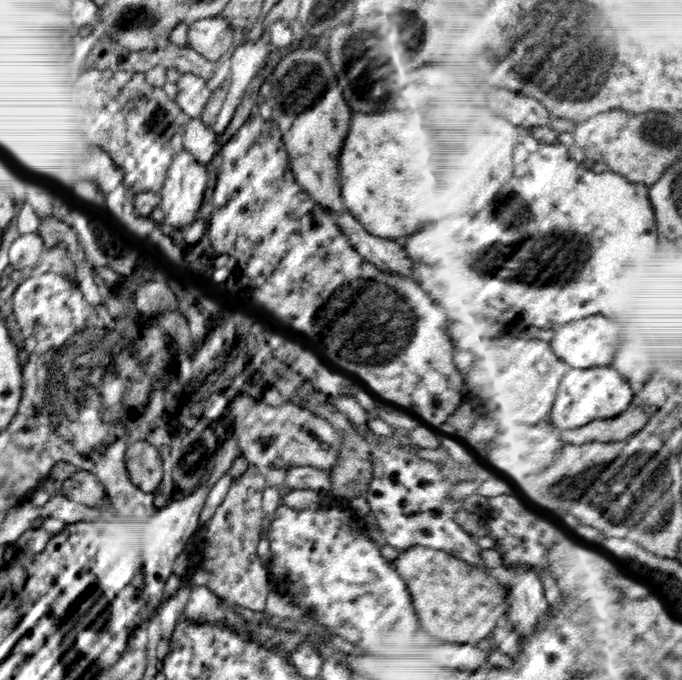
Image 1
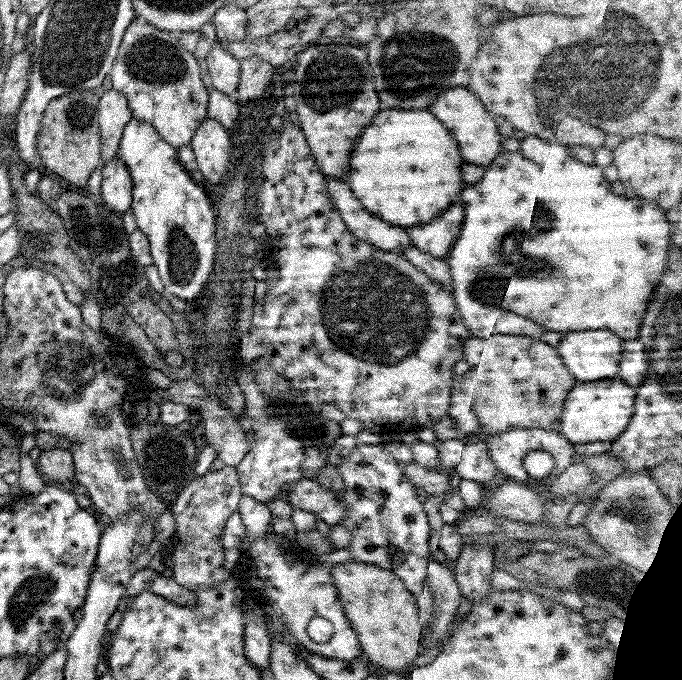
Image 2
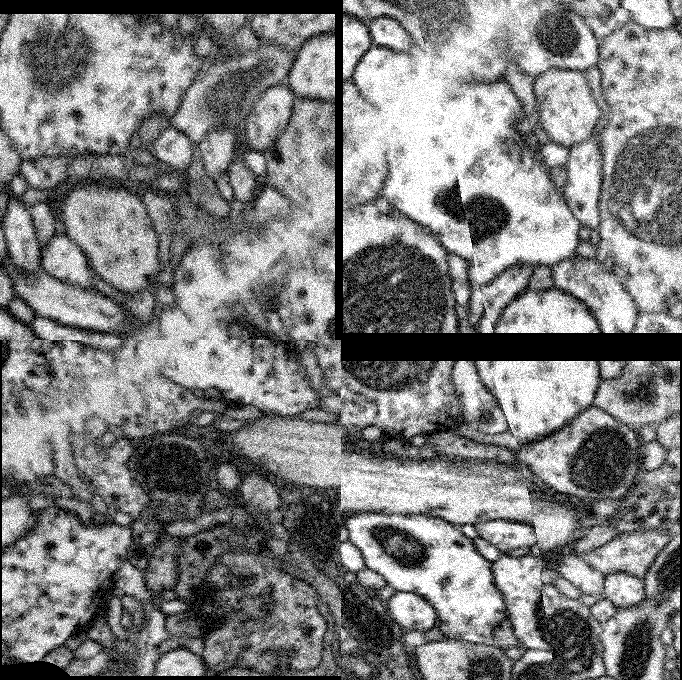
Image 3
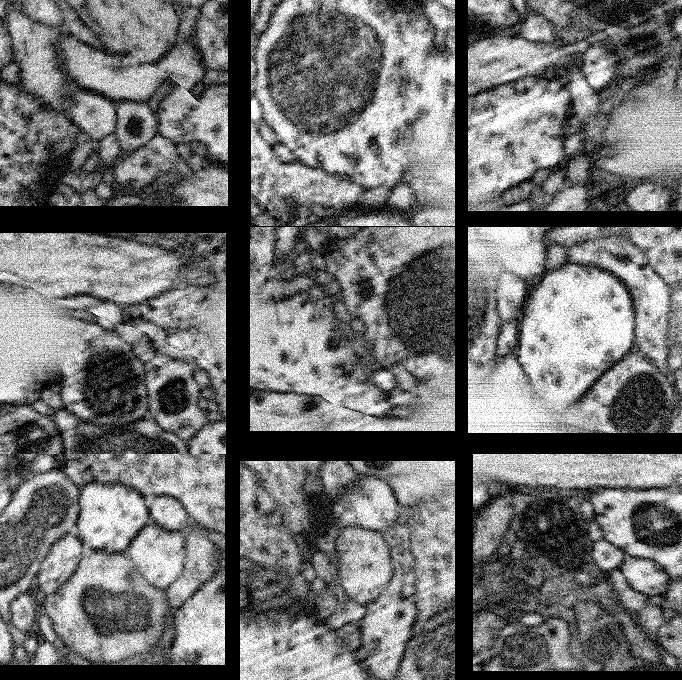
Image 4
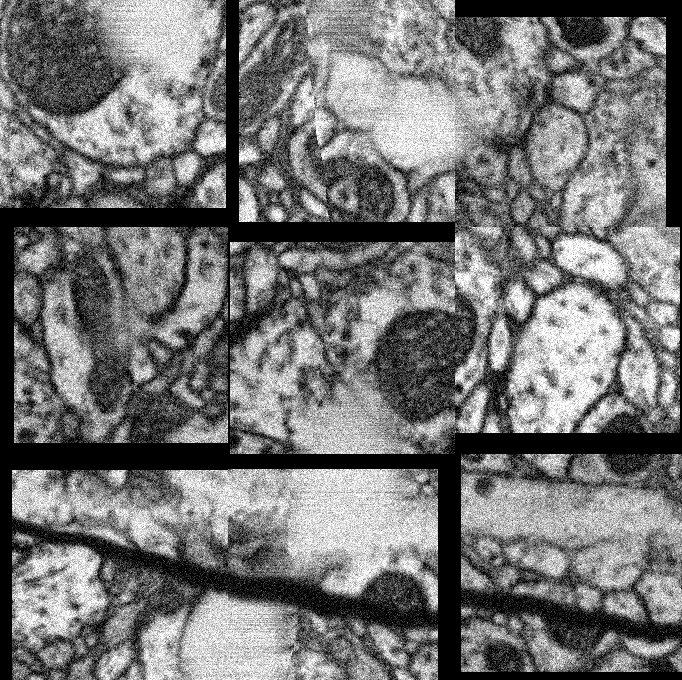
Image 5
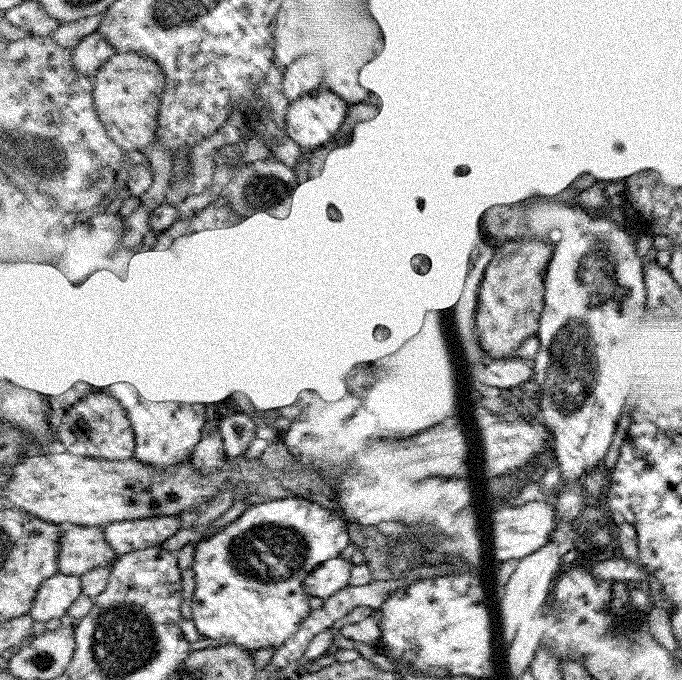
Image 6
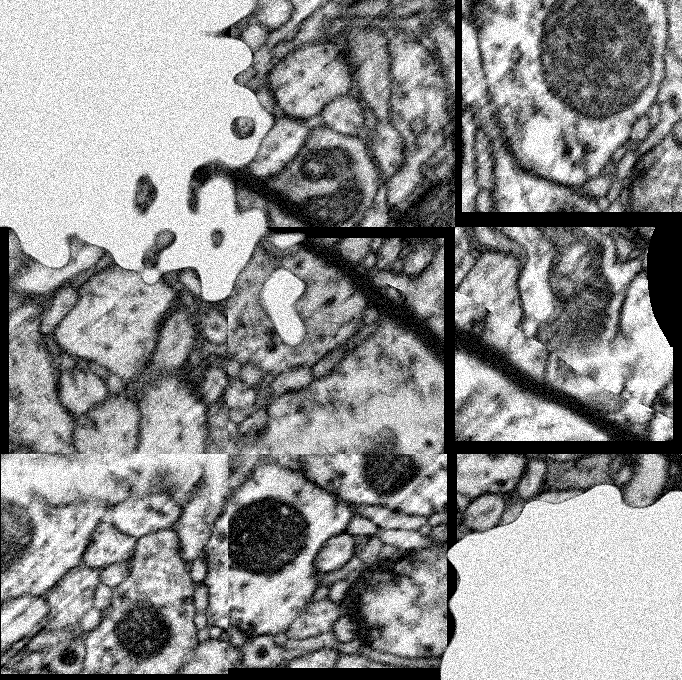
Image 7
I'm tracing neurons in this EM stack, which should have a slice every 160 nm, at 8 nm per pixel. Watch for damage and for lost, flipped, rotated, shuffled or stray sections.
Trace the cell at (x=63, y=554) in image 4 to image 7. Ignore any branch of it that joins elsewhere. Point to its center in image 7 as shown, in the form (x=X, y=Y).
(x=345, y=115)

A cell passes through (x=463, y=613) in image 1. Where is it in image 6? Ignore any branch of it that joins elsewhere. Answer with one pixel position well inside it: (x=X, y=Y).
(x=512, y=294)

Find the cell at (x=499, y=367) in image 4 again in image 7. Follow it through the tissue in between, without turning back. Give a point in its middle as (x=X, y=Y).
(x=195, y=529)

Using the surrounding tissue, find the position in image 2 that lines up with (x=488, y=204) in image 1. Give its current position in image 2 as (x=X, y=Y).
(x=507, y=239)

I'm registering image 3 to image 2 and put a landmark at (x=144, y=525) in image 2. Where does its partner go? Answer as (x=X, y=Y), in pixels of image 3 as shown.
(x=115, y=467)

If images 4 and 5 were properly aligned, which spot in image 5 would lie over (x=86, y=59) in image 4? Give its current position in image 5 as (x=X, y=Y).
(x=119, y=301)

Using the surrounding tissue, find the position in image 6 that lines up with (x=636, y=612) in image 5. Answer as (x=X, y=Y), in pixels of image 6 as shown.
(x=46, y=584)

